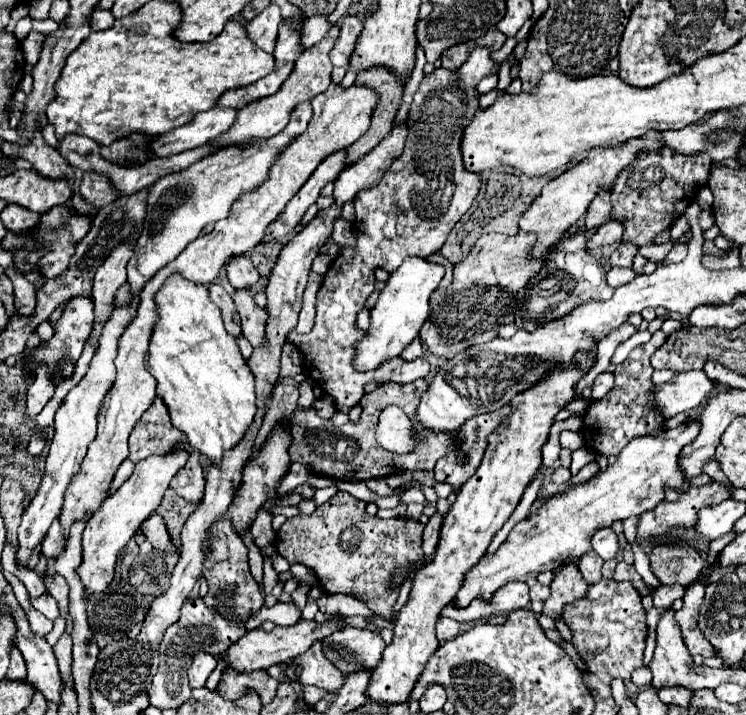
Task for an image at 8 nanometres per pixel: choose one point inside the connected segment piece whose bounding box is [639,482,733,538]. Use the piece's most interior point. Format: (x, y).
(668, 516)

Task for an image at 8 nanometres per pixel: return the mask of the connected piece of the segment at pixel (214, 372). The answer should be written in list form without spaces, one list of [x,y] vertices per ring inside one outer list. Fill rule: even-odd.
[[[169,276],[155,294],[155,310],[159,320],[149,338],[145,368],[157,380],[157,396],[165,402],[173,426],[187,436],[191,448],[217,464],[223,452],[233,448],[253,422],[253,374],[235,338],[225,330],[221,310],[209,298],[207,286]]]

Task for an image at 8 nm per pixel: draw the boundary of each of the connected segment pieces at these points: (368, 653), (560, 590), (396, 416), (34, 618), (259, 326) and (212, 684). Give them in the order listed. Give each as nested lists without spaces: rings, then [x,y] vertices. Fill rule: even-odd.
[[[343,628],[323,640],[325,656],[345,674],[373,670],[379,664],[383,650],[383,638],[371,630]]]
[[[567,564],[561,570],[555,572],[553,582],[551,582],[551,596],[545,600],[545,608],[543,614],[559,618],[561,616],[561,608],[581,596],[585,596],[587,592],[587,580],[581,576],[579,568],[575,564]]]
[[[389,406],[381,412],[377,424],[377,442],[397,454],[409,454],[415,448],[413,422],[397,406]]]
[[[29,594],[27,596],[23,596],[23,608],[25,608],[25,612],[27,612],[27,616],[29,616],[29,622],[31,622],[31,630],[35,632],[35,634],[39,634],[39,636],[45,636],[45,634],[49,634],[51,632],[51,628],[53,628],[53,622],[49,620],[49,618],[45,618],[41,612],[37,612],[31,604],[29,604]]]
[[[249,288],[237,290],[233,296],[233,302],[237,306],[237,312],[241,316],[241,324],[243,324],[243,336],[253,344],[259,346],[261,344],[261,336],[265,336],[265,320],[267,320],[267,312],[265,308],[259,308],[253,300],[253,294]]]
[[[217,658],[217,661],[217,666],[215,667],[205,684],[205,686],[210,690],[213,690],[218,686],[221,675],[226,668],[226,664],[222,661],[221,658]]]

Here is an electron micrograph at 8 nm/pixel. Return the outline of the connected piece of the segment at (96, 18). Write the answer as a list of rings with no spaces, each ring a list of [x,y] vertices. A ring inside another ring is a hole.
[[[95,10],[91,16],[91,30],[99,32],[105,28],[111,28],[113,22],[115,22],[115,18],[113,18],[111,10]]]

